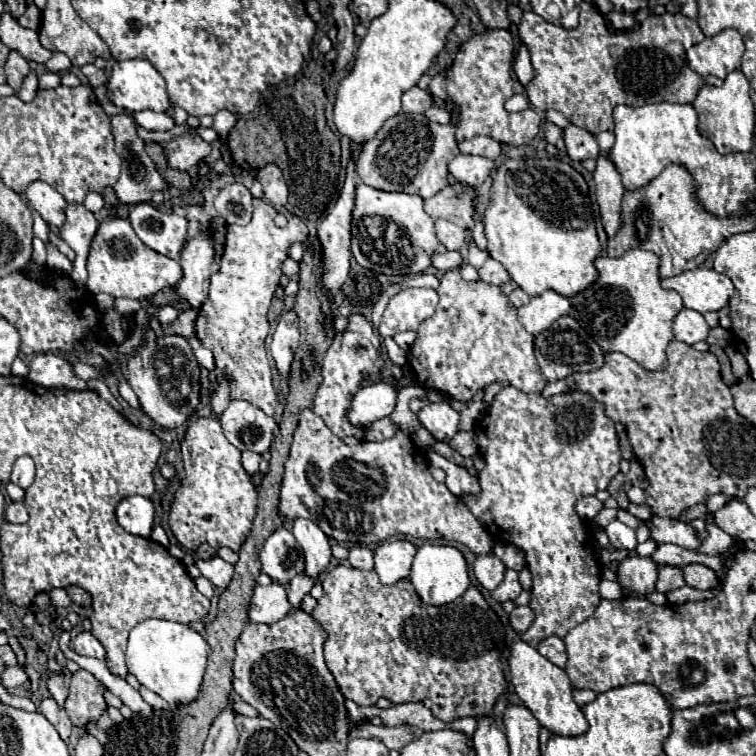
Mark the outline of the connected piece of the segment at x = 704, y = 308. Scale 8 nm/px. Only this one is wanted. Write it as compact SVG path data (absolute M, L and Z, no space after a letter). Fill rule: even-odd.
M697 267L683 271L681 275L661 279L661 287L677 291L683 299L683 305L699 313L723 309L733 295L731 279L707 267Z

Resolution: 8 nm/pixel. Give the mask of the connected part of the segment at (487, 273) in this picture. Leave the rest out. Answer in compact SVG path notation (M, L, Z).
M487 259L485 261L485 265L479 269L479 275L481 275L481 279L485 281L485 283L491 283L491 285L503 285L503 283L507 283L511 277L509 277L509 273L507 273L507 269L499 263L499 261L495 261L495 259Z

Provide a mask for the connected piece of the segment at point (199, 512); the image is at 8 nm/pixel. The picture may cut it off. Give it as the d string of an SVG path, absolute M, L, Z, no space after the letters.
M201 417L189 425L187 435L181 443L181 455L185 465L185 479L175 493L175 501L169 513L169 525L173 535L185 549L195 549L201 543L209 543L211 547L231 547L233 551L237 551L253 527L258 507L258 491L251 483L251 477L241 467L241 451L225 439L217 419Z

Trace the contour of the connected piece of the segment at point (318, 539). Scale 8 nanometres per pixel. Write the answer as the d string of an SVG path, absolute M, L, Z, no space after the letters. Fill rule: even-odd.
M293 519L291 533L295 535L297 543L303 547L305 553L305 573L309 577L317 577L331 561L331 547L329 537L319 529L317 523L311 519Z

